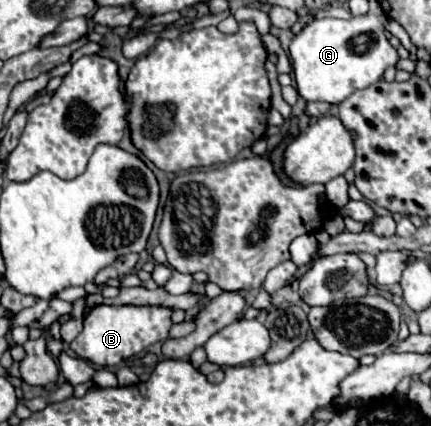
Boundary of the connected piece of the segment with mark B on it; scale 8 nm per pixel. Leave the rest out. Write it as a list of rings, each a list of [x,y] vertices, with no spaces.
[[[97,305],[89,311],[83,323],[83,331],[75,341],[71,341],[71,349],[81,357],[99,367],[115,367],[125,359],[139,355],[143,349],[157,341],[165,341],[169,337],[171,327],[171,309],[169,307],[135,307],[135,305]]]

